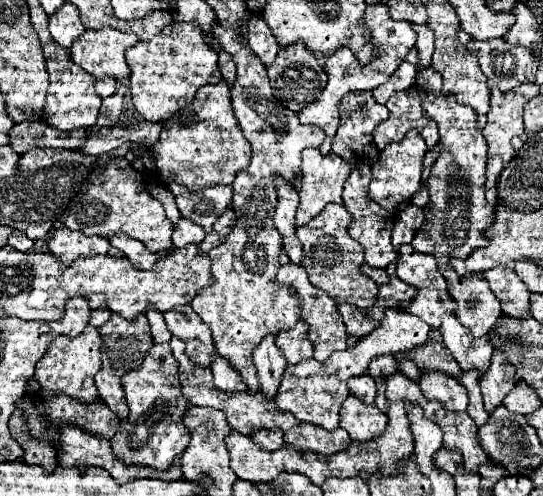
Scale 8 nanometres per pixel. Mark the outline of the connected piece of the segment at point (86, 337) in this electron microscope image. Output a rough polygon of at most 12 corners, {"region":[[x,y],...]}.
{"region":[[60,335],[36,363],[42,389],[100,401],[102,335]]}

